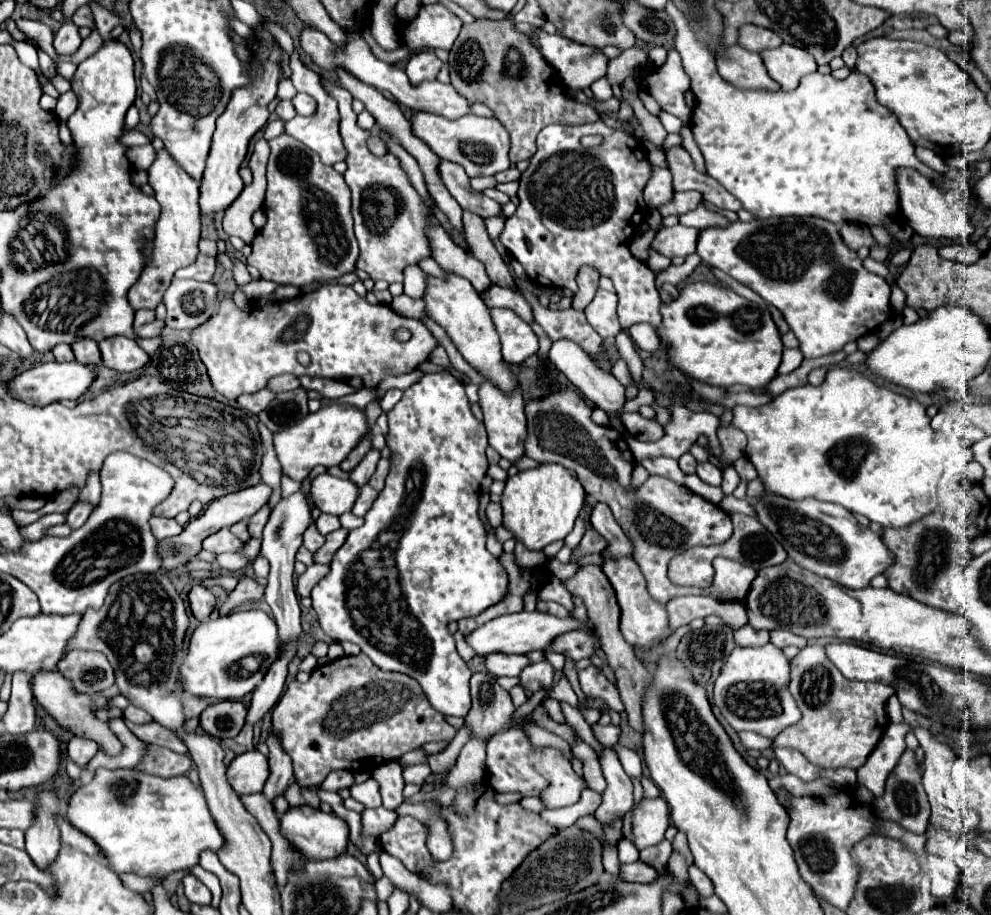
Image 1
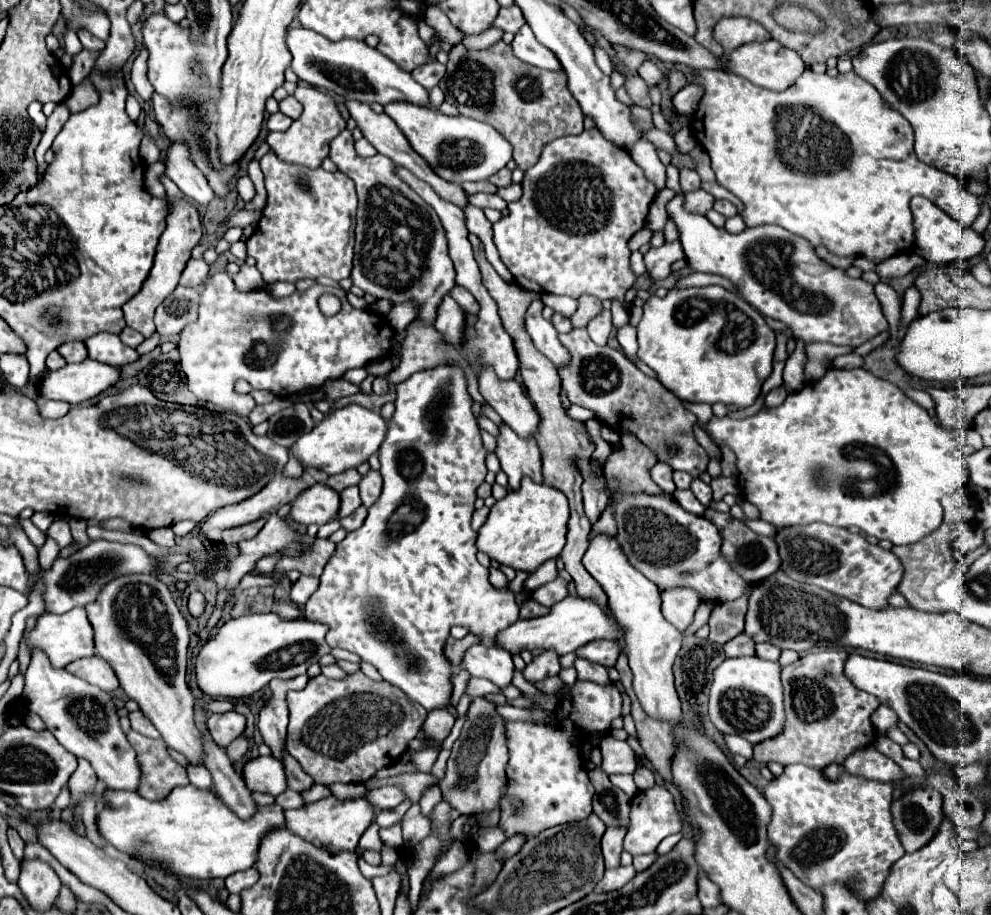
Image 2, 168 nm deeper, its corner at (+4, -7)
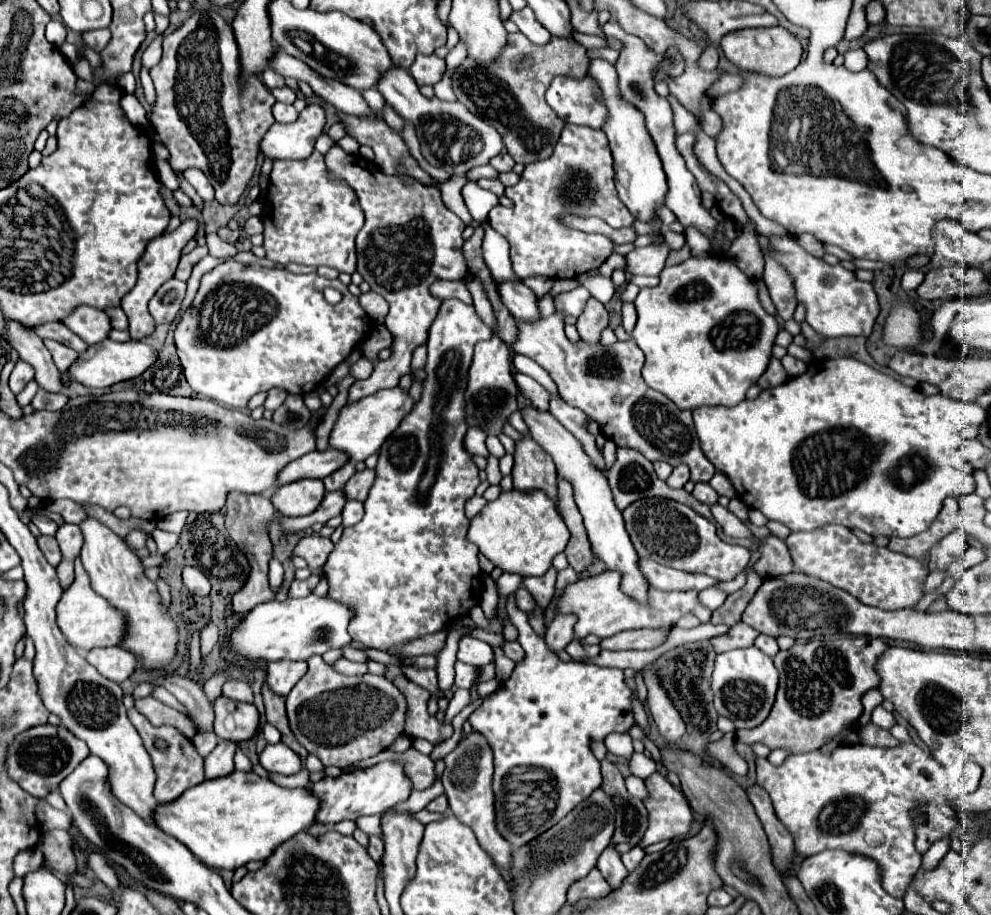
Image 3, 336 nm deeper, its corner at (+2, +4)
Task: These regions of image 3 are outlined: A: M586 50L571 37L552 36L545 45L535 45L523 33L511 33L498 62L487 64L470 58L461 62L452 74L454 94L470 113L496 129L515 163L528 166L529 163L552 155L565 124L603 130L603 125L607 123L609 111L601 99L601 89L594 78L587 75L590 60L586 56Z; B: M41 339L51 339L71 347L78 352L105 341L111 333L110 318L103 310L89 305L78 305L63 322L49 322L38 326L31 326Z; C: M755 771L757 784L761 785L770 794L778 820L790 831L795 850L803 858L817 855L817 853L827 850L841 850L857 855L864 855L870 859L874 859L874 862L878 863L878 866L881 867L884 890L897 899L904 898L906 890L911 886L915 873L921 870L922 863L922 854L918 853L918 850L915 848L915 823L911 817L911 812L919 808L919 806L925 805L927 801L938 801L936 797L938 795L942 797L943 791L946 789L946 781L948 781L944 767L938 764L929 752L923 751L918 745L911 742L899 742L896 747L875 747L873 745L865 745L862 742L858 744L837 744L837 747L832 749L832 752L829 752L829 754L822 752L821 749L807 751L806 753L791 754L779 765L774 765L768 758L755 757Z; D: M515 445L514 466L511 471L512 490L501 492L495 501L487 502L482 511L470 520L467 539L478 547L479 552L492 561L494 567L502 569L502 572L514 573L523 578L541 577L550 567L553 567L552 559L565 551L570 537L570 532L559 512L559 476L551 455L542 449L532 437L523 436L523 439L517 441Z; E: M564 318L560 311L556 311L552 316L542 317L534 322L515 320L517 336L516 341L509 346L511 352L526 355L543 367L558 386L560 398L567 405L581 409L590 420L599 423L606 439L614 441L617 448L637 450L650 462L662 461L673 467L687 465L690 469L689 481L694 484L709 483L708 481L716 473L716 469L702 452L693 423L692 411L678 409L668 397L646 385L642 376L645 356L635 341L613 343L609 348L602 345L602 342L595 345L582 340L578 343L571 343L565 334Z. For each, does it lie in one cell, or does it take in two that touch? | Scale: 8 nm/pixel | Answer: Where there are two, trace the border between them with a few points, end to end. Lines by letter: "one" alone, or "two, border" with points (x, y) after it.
A: two, border (586, 74), (580, 78), (557, 75), (545, 91), (544, 98), (547, 104), (565, 123)
B: two, border (62, 323), (76, 334), (89, 345)
C: one
D: two, border (513, 489), (522, 492), (540, 489), (554, 502), (554, 506), (558, 510)
E: one

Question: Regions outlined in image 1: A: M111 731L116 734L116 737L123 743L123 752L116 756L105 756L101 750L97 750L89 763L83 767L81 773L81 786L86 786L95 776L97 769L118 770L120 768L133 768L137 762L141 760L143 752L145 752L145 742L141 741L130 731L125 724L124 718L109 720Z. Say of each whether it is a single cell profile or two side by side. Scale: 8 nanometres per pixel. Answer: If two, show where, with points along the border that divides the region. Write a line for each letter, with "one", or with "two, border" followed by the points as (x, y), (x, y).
A: one

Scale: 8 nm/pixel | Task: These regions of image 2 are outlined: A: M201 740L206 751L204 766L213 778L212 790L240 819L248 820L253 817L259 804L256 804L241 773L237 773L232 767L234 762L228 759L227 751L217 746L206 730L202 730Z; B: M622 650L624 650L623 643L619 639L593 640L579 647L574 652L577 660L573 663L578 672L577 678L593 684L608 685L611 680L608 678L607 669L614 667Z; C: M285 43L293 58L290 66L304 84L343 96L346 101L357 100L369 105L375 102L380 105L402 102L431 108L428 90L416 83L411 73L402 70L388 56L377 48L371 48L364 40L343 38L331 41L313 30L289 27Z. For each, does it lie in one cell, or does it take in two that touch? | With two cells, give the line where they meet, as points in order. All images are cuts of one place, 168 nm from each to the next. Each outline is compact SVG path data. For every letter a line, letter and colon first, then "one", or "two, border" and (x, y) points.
A: one
B: two, border (577, 658), (590, 659), (607, 668)
C: one

